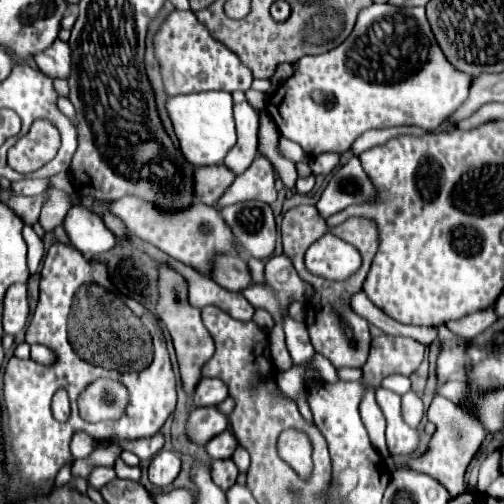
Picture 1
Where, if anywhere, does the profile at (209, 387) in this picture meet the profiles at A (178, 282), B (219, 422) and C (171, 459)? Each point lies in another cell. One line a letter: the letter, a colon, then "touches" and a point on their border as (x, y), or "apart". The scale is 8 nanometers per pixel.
A: touches (195, 385)
B: touches (202, 406)
C: apart

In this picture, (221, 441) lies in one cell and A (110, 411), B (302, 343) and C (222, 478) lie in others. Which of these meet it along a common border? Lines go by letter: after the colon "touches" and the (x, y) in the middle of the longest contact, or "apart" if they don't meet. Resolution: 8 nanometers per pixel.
A: apart
B: apart
C: touches (221, 459)

